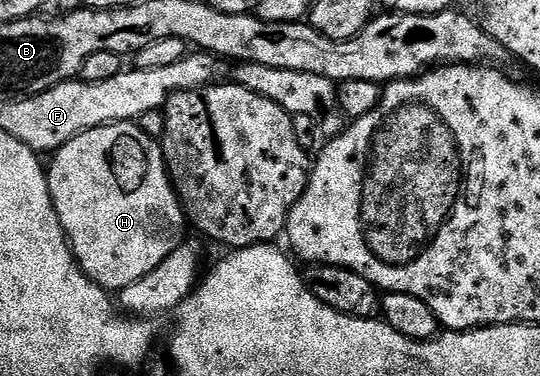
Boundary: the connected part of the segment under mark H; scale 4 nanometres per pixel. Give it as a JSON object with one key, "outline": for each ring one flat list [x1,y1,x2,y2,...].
{"outline":[[119,121,116,125,83,131,52,154,50,161,53,162,47,165,49,190,59,223,79,267,96,285,110,291,131,287,131,283,139,283,143,275,155,271,181,245,186,236,187,218,169,180,165,155,160,144,148,137,137,123]]}

